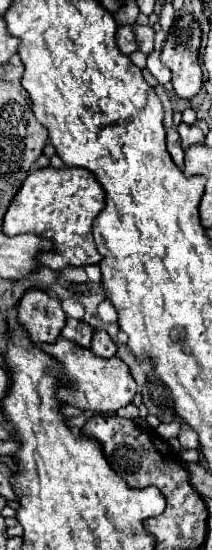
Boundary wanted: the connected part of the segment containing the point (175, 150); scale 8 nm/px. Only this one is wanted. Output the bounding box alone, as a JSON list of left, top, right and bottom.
[167,128,183,168]

